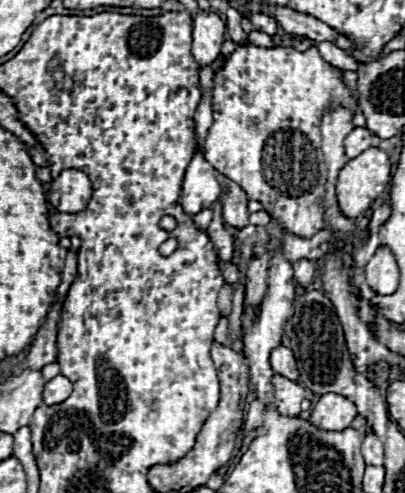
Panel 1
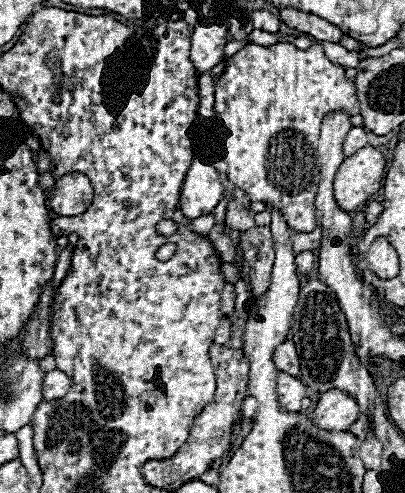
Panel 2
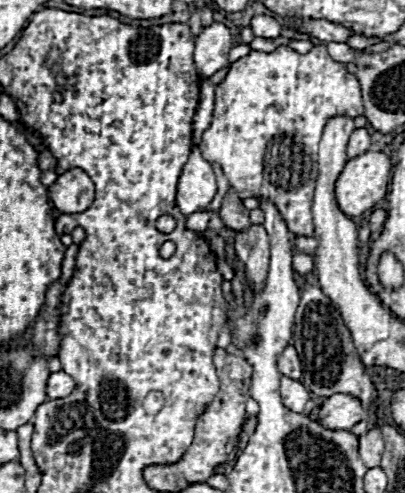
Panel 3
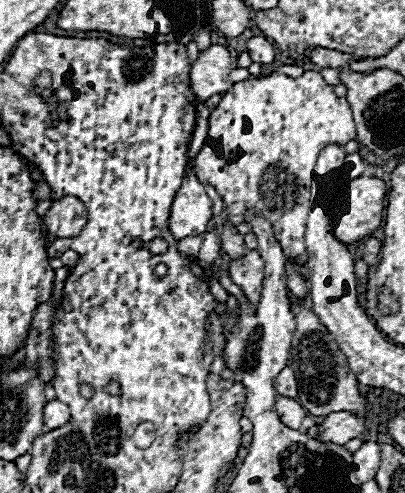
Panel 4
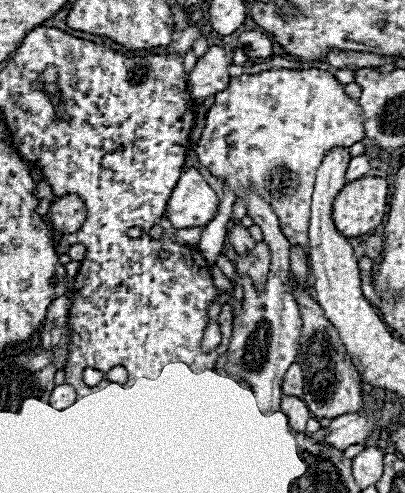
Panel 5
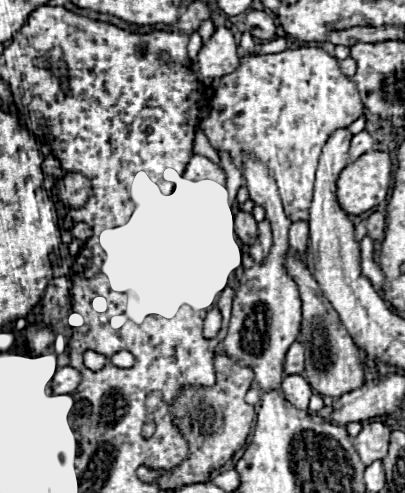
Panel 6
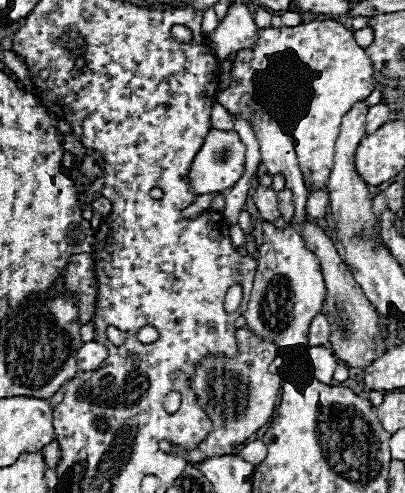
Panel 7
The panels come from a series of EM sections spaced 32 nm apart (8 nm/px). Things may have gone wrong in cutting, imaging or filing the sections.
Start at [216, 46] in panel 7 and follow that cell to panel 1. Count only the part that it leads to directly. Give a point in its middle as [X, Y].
[208, 30]

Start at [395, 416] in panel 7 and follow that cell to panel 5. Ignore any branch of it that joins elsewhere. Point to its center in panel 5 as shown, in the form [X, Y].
[367, 467]

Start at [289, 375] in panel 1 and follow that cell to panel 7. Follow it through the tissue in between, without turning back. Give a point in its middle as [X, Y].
[319, 329]

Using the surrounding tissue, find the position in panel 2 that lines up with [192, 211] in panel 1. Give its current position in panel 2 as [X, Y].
[193, 215]

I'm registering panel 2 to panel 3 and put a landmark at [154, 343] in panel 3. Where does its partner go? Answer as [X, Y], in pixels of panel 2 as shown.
[147, 341]

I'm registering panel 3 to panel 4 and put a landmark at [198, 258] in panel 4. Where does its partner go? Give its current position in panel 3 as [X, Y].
[204, 235]

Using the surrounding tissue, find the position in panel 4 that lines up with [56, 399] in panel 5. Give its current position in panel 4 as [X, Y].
[51, 414]

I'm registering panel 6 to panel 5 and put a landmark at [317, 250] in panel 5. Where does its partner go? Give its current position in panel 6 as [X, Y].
[318, 229]

